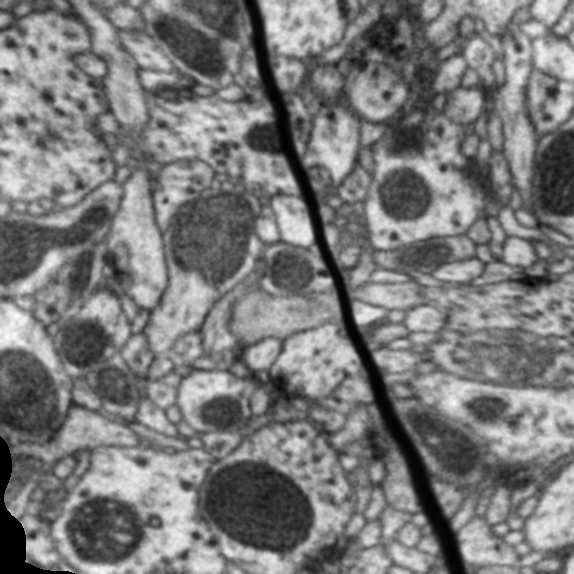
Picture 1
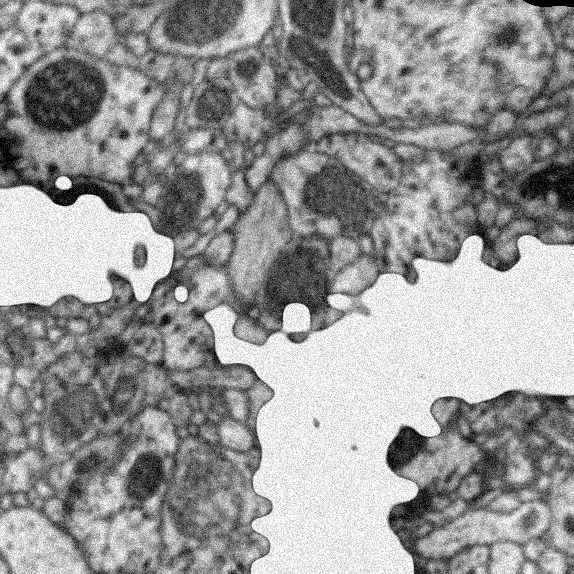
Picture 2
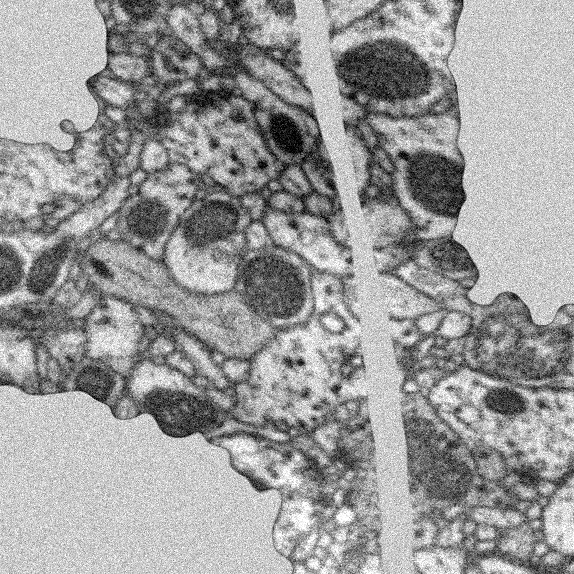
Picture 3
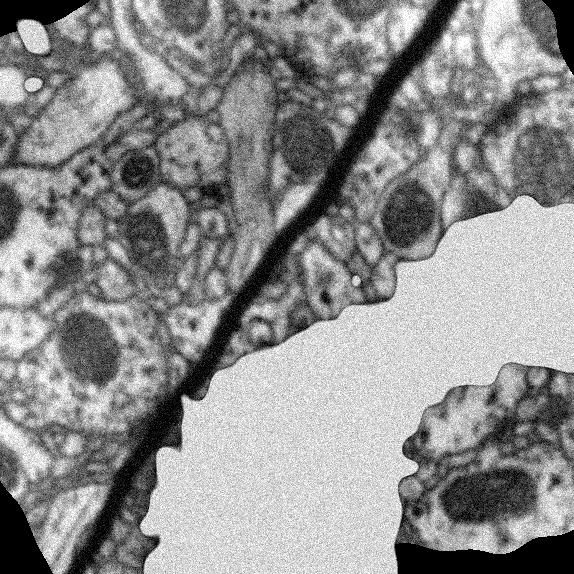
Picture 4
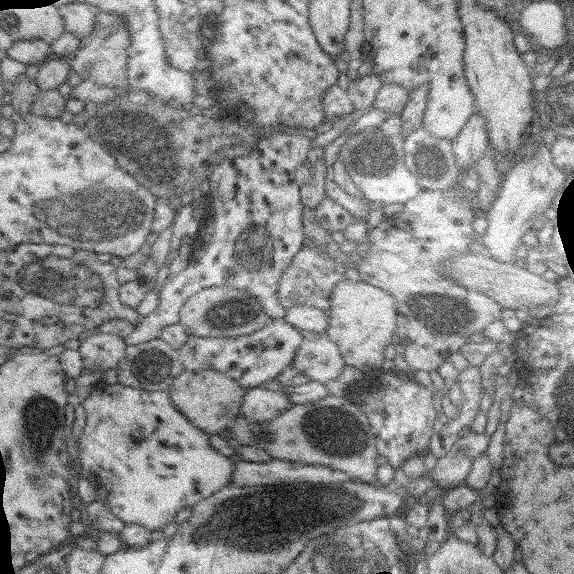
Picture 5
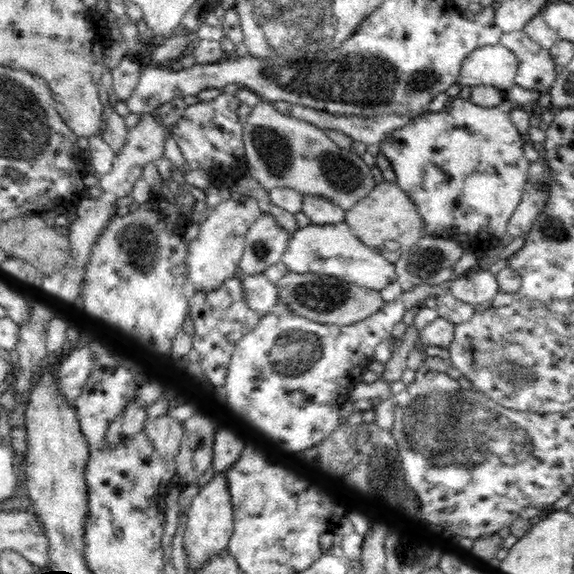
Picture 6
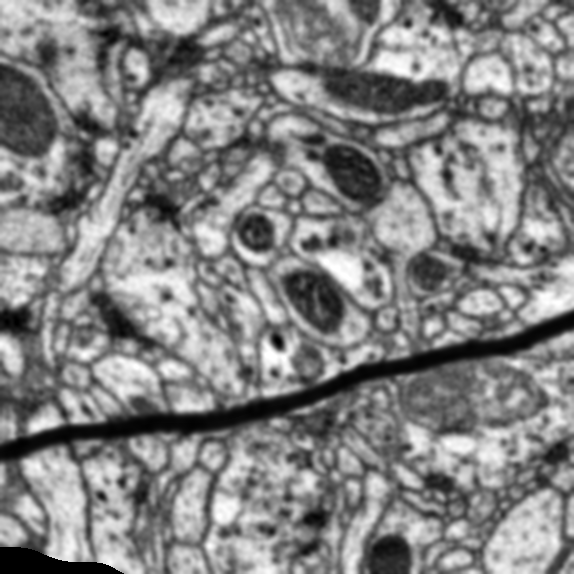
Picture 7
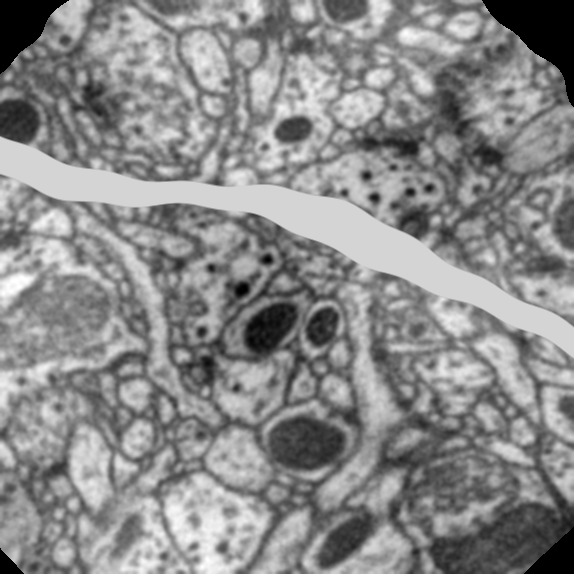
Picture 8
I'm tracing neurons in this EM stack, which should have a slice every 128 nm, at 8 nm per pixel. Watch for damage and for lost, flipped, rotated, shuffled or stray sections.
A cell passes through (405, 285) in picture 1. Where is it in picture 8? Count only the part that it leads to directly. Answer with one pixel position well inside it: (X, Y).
(263, 324)

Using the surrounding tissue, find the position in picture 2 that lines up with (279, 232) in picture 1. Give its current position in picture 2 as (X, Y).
(344, 264)

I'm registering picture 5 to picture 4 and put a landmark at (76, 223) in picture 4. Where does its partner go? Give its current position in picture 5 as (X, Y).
(403, 91)

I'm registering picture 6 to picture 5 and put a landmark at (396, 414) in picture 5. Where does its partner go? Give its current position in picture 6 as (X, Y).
(216, 148)

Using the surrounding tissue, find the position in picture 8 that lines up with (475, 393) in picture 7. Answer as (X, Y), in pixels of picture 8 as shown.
(37, 327)

